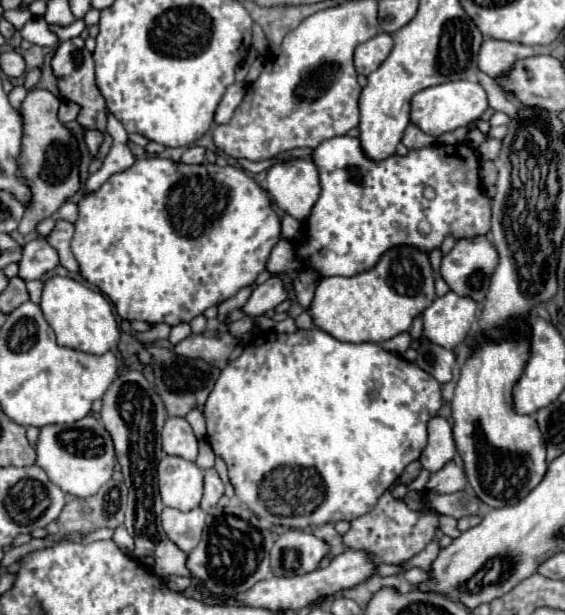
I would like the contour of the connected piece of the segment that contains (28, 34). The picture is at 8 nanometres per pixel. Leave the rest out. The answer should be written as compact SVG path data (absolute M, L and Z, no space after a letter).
M41 16L31 18L19 32L21 32L21 36L23 36L27 42L31 42L31 44L47 46L47 48L57 48L57 46L59 46L57 34L49 28L49 24L47 24Z

